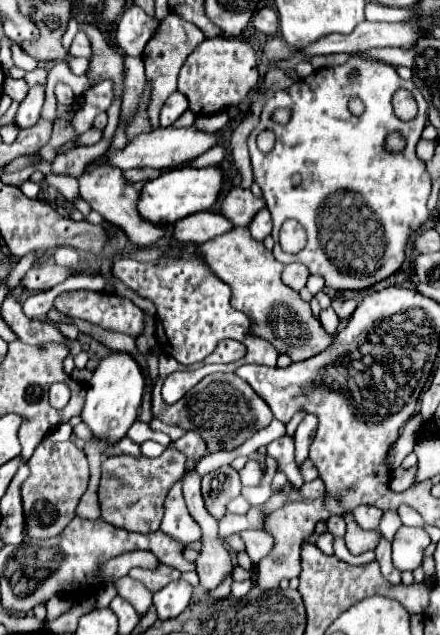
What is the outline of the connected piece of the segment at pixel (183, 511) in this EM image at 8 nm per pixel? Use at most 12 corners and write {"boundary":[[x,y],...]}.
{"boundary":[[176,483],[164,503],[164,533],[194,543],[202,537],[200,525],[184,505]]}

